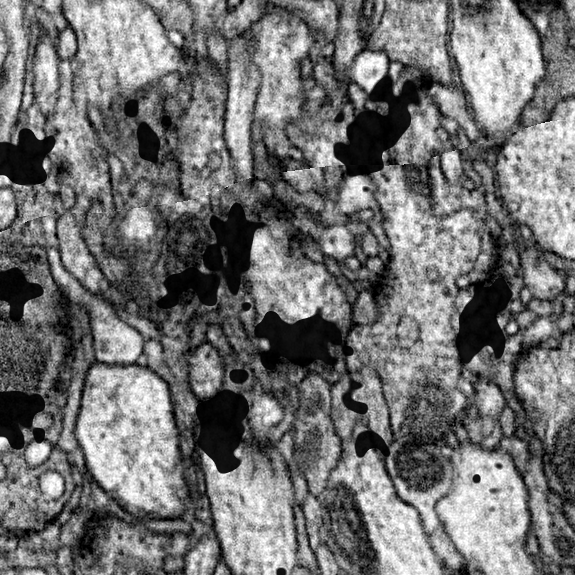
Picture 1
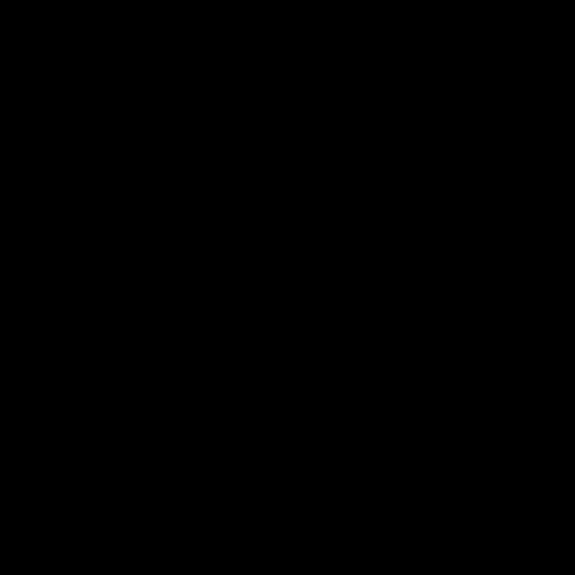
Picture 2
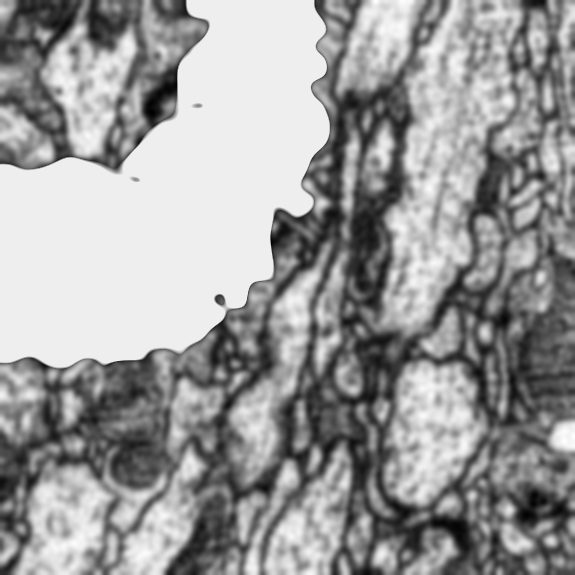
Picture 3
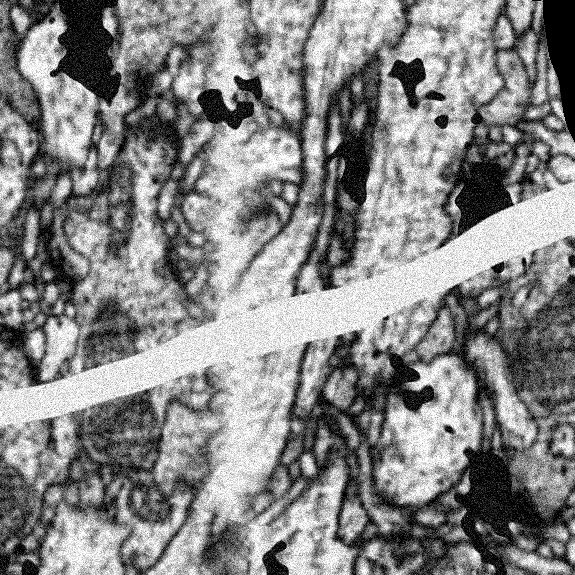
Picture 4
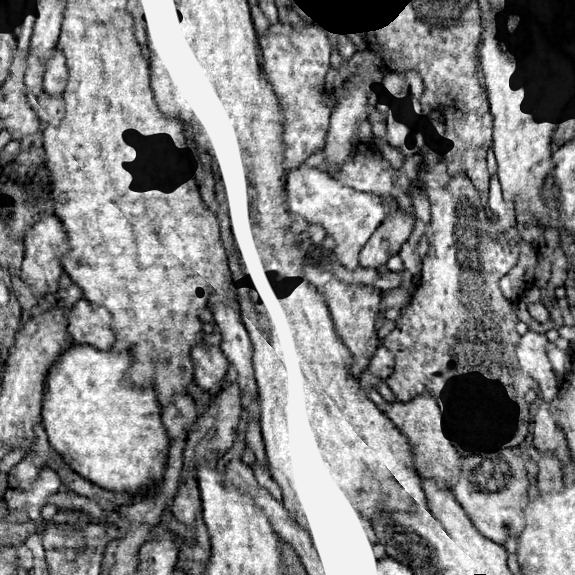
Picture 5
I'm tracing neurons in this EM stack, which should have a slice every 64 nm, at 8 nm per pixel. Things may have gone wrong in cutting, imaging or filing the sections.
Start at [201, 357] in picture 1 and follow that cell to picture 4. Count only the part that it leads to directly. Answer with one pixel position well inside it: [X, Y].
[340, 391]

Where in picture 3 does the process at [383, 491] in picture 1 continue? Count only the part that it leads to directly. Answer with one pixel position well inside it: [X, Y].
[182, 539]

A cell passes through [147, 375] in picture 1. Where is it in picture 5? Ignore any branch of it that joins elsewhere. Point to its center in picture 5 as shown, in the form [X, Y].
[105, 432]

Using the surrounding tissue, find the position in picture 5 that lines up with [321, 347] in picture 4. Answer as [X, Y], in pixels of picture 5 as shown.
[229, 322]

